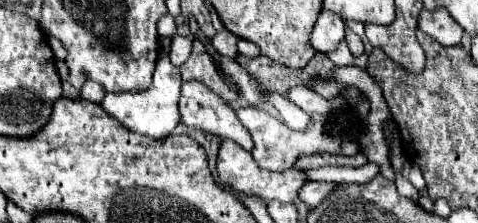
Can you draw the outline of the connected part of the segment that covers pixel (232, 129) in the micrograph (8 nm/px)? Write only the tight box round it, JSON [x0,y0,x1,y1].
[179,82,251,150]

